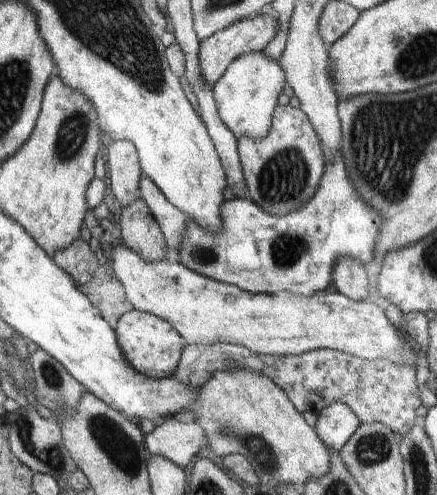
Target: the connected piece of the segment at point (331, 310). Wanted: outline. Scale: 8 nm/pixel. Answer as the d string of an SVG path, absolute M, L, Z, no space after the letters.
M125 244L118 245L112 250L112 258L107 270L113 270L115 277L123 284L124 292L134 309L167 321L181 335L185 344L235 344L246 347L255 354L282 356L298 356L308 351L331 348L366 360L387 358L394 364L399 362L411 364L415 369L417 367L414 351L405 338L398 334L393 323L386 318L385 311L378 307L373 299L356 302L337 291L320 296L300 296L288 291L252 294L240 287L199 275L171 256L158 262L147 262Z

